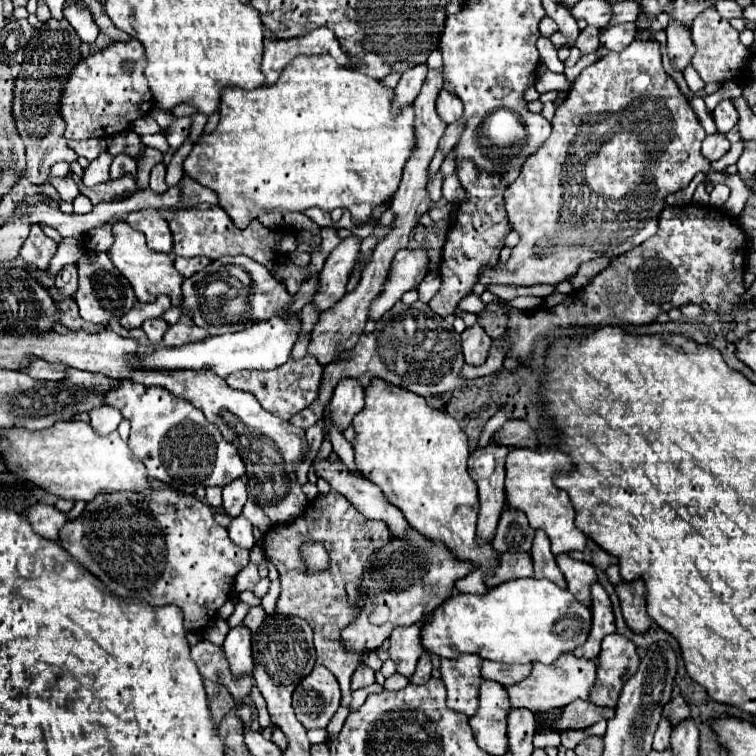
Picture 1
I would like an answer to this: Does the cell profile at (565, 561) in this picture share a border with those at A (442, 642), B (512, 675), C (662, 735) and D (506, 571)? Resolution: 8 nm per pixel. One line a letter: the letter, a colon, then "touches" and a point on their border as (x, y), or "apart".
A: touches (576, 598)
B: apart
C: apart
D: apart

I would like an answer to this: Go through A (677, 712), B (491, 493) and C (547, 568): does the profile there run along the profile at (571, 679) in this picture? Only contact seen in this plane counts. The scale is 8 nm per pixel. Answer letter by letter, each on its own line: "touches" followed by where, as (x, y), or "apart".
A: apart
B: apart
C: apart

